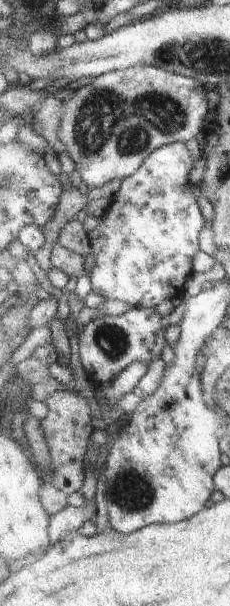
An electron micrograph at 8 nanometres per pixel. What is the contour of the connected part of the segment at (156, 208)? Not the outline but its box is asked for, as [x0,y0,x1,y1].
[90,142,210,308]

